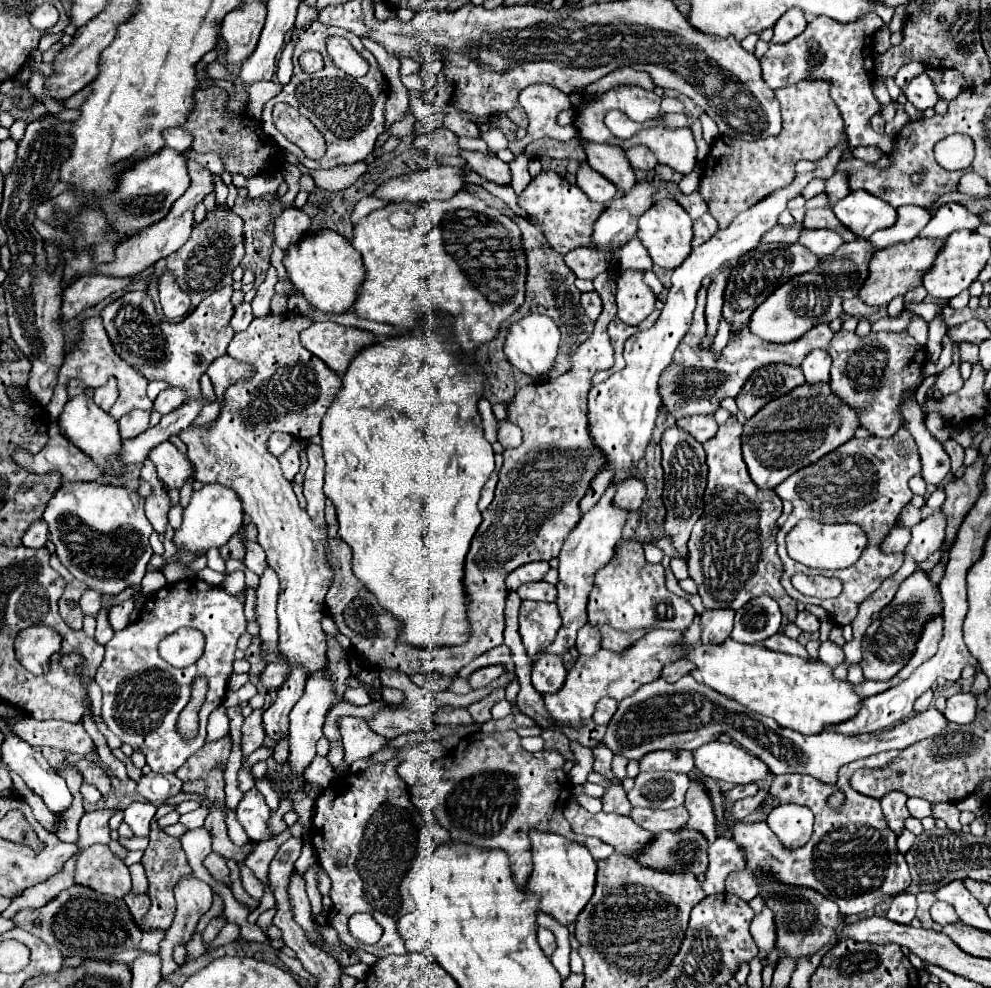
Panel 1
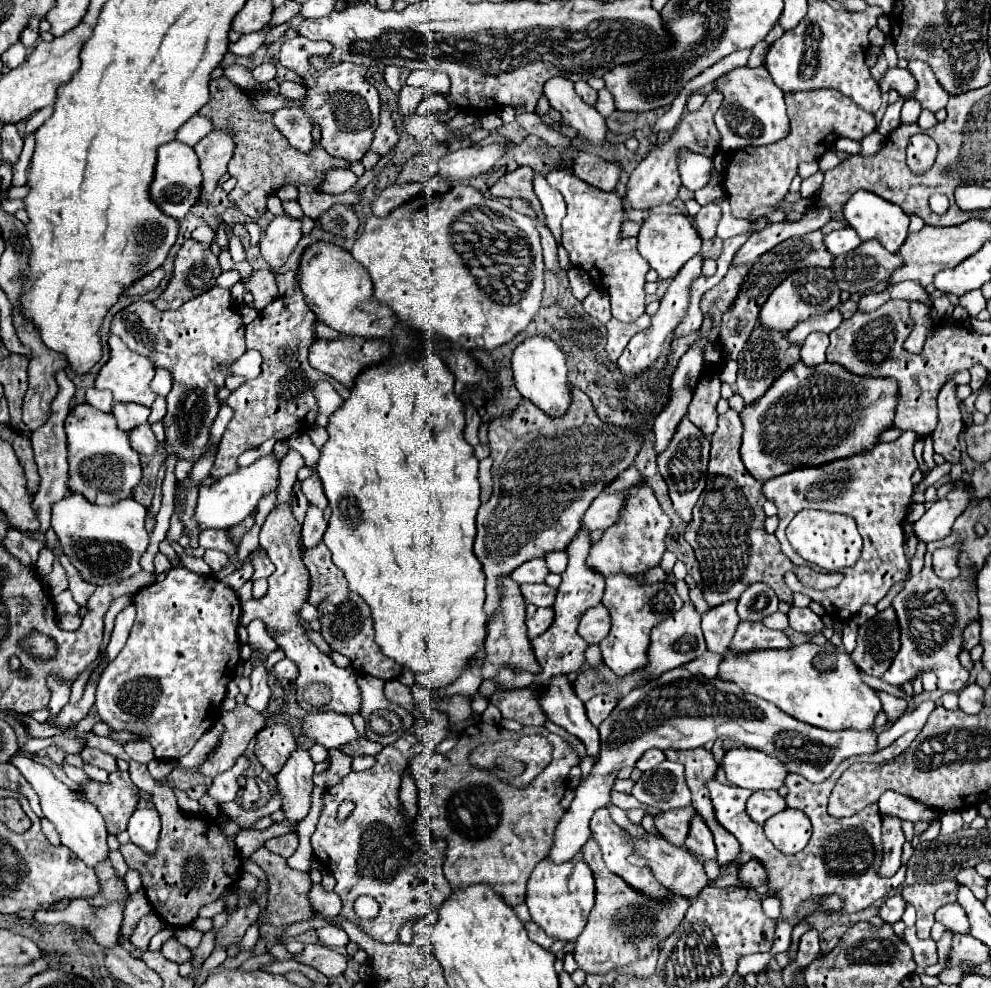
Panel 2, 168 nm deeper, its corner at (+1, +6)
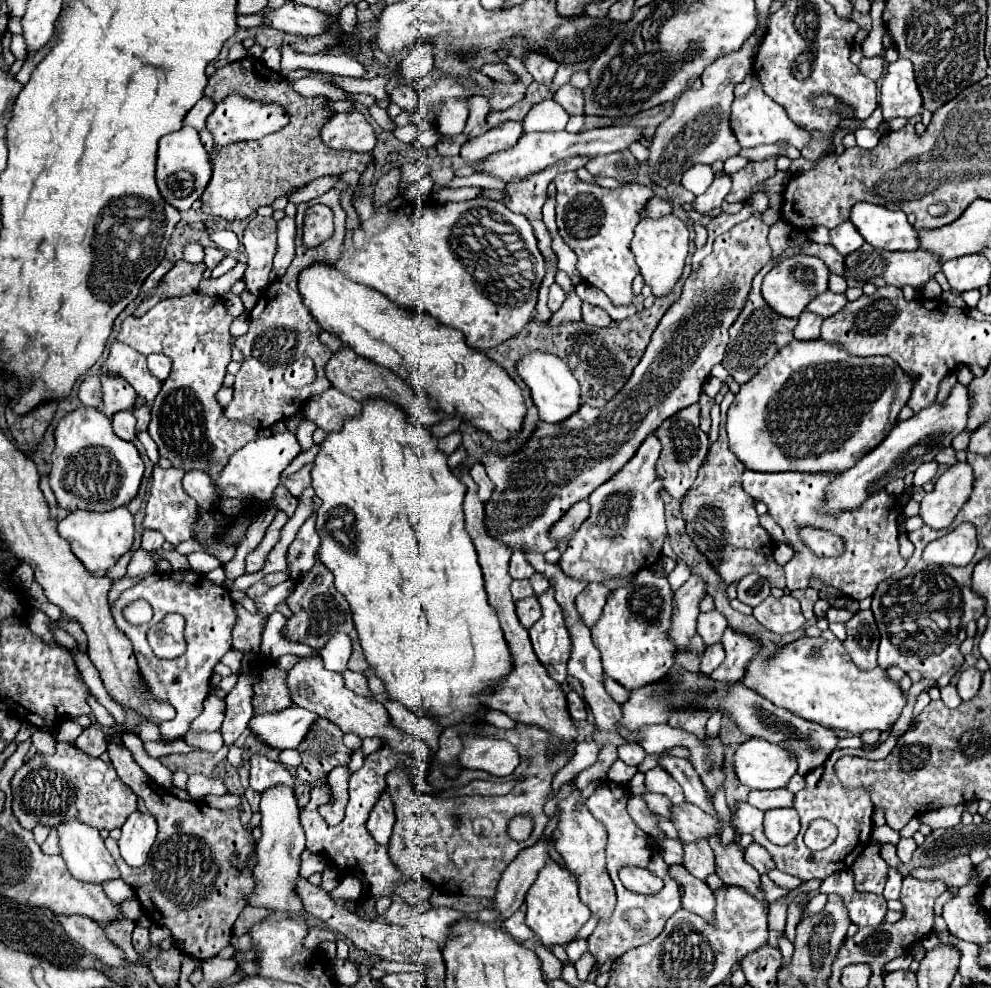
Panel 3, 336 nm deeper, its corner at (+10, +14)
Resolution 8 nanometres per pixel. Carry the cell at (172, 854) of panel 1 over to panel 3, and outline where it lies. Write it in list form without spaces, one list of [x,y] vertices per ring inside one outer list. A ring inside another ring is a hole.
[[[110,744],[108,754],[118,778],[144,800],[158,822],[156,842],[146,864],[140,868],[132,868],[120,858],[116,840],[106,840],[106,848],[122,872],[122,880],[134,888],[142,910],[152,924],[172,932],[174,946],[182,954],[196,960],[216,956],[230,944],[232,924],[246,906],[246,894],[254,888],[254,878],[248,866],[256,848],[252,834],[240,824],[238,808],[218,810],[206,802],[182,802],[166,788],[152,782],[134,762],[128,748]]]

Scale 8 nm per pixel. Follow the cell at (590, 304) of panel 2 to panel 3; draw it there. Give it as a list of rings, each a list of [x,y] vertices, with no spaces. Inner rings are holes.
[[[582,304],[582,320],[596,328],[608,328],[612,324],[612,318],[602,308],[596,308],[592,304]]]

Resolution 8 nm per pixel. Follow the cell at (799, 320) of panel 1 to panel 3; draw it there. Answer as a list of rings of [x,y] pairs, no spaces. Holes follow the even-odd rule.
[[[796,254],[796,256],[788,256],[782,262],[778,262],[766,276],[762,282],[762,296],[764,300],[782,316],[790,316],[790,318],[798,318],[806,304],[818,296],[818,292],[826,292],[828,290],[828,268],[820,258],[814,256],[806,256],[806,254]]]

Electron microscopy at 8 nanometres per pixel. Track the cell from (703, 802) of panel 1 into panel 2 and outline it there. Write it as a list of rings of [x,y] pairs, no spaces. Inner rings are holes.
[[[695,814],[691,818],[689,824],[689,834],[685,838],[685,846],[697,854],[699,860],[711,860],[715,858],[715,844],[713,844],[713,834],[707,828],[707,824],[703,822],[703,818],[699,814]]]

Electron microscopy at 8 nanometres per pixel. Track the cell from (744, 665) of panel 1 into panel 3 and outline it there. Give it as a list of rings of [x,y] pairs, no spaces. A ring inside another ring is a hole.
[[[830,632],[818,638],[800,638],[776,652],[774,658],[754,658],[742,682],[792,714],[816,722],[826,728],[860,734],[864,730],[886,732],[898,720],[906,706],[906,696],[896,682],[892,682],[882,668],[870,672],[860,670],[844,650],[842,642]]]

